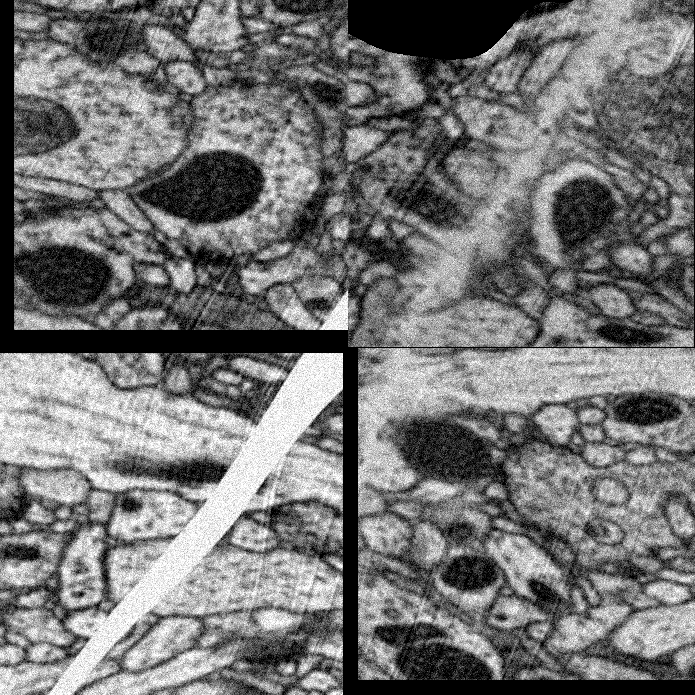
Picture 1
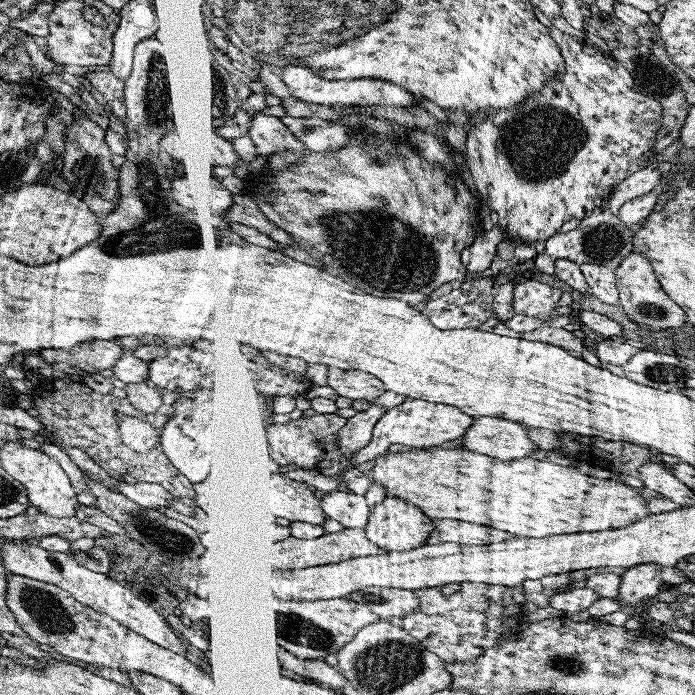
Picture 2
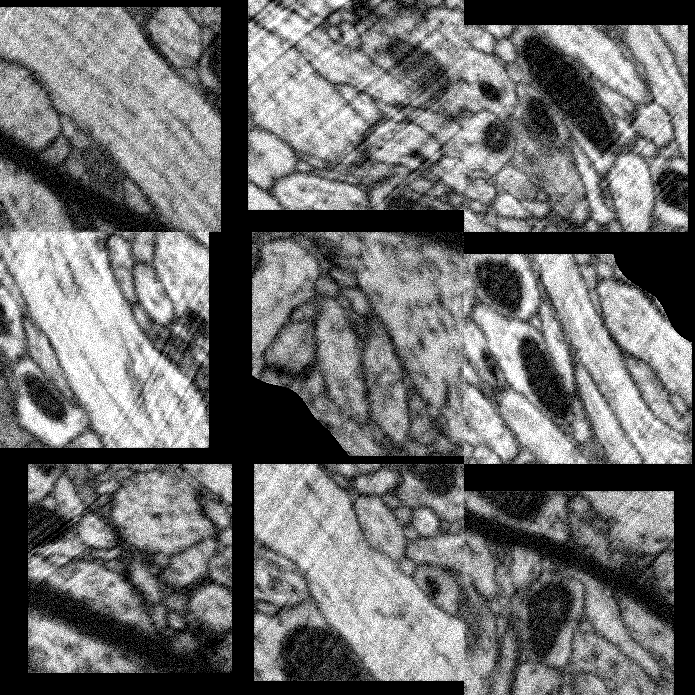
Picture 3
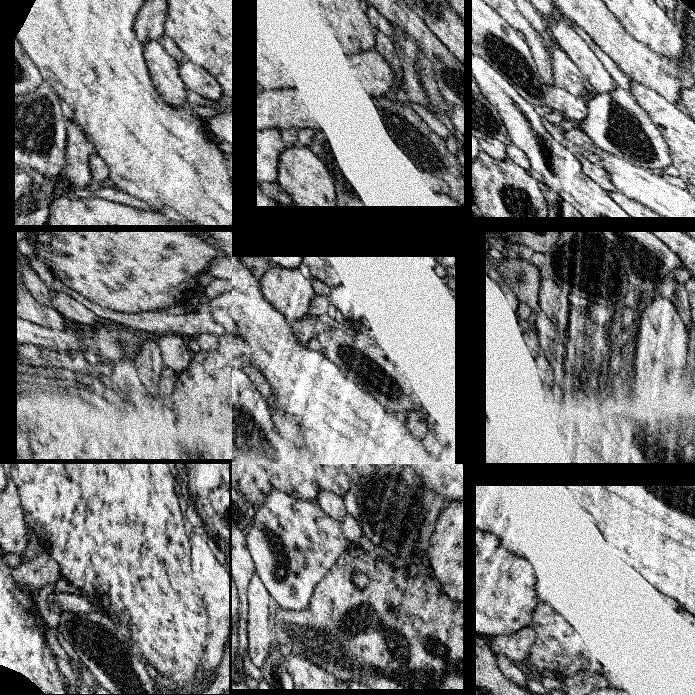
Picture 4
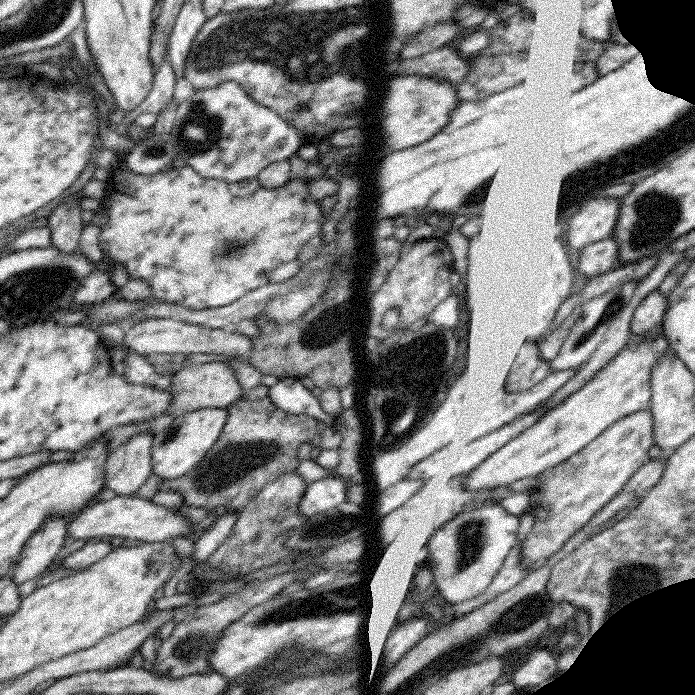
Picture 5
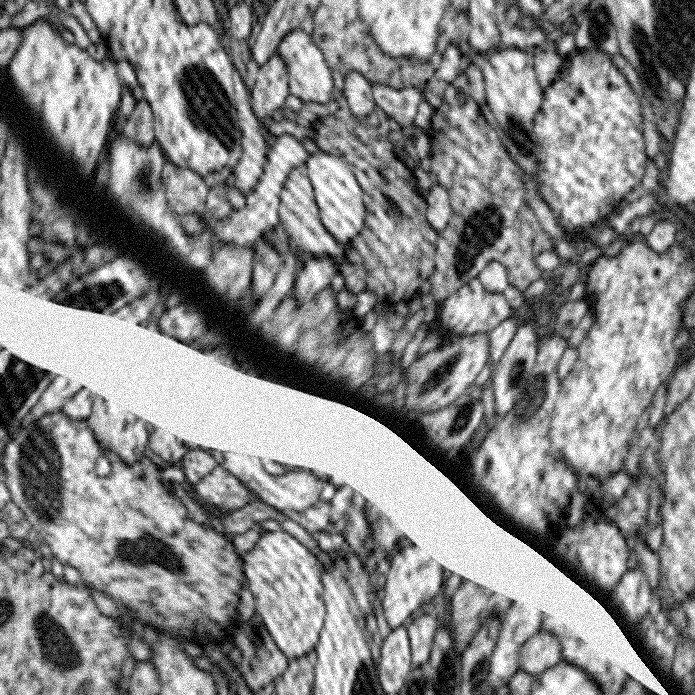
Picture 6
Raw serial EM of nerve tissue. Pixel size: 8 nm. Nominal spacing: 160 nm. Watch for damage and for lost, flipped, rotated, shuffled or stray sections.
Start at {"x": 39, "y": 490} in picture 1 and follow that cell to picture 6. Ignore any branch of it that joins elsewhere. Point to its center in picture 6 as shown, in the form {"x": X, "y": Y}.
{"x": 301, "y": 220}

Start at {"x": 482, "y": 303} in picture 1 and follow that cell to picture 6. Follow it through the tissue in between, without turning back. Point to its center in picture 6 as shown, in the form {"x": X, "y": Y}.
{"x": 290, "y": 593}

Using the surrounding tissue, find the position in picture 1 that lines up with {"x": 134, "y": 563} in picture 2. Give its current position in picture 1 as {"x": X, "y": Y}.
{"x": 630, "y": 628}

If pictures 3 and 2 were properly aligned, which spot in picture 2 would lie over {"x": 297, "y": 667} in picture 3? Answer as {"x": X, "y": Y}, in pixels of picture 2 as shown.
{"x": 408, "y": 253}

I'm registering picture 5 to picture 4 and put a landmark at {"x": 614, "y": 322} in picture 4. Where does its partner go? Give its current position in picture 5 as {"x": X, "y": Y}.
{"x": 438, "y": 309}

